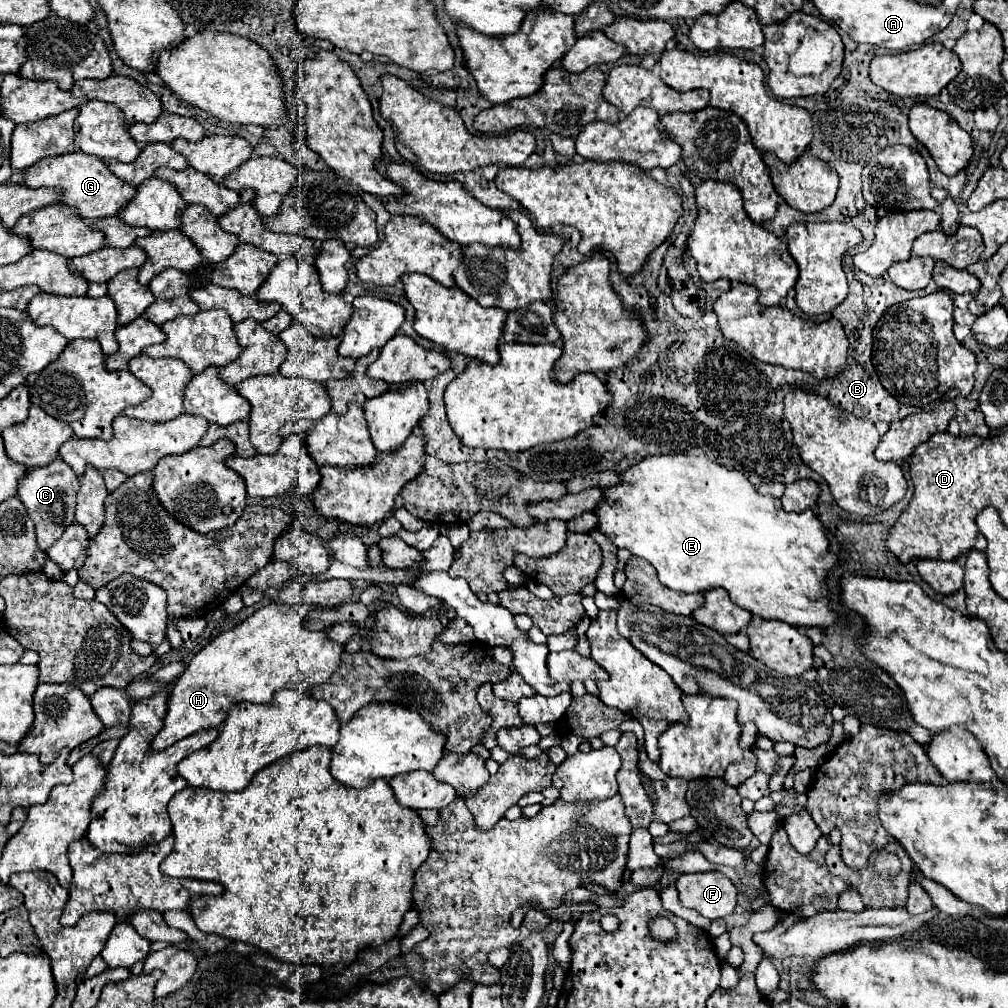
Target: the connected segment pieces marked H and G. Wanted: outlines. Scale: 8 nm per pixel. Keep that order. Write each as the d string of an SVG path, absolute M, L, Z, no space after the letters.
M272 602L234 628L218 634L192 658L184 674L172 684L164 726L150 742L150 748L160 752L190 734L218 728L228 708L236 702L270 702L276 690L292 686L294 674L298 674L298 690L324 684L338 668L344 646L330 642L324 632L306 630L304 622L300 610L282 610L280 604Z
M84 152L42 158L38 164L26 170L26 176L22 182L26 186L36 186L36 188L40 186L60 188L64 192L62 202L68 206L76 206L80 216L88 220L98 220L98 218L120 214L120 210L126 204L130 204L132 196L136 194L136 188L130 184L124 184L122 180L118 180L118 176L110 174L108 166L98 156L90 156Z

